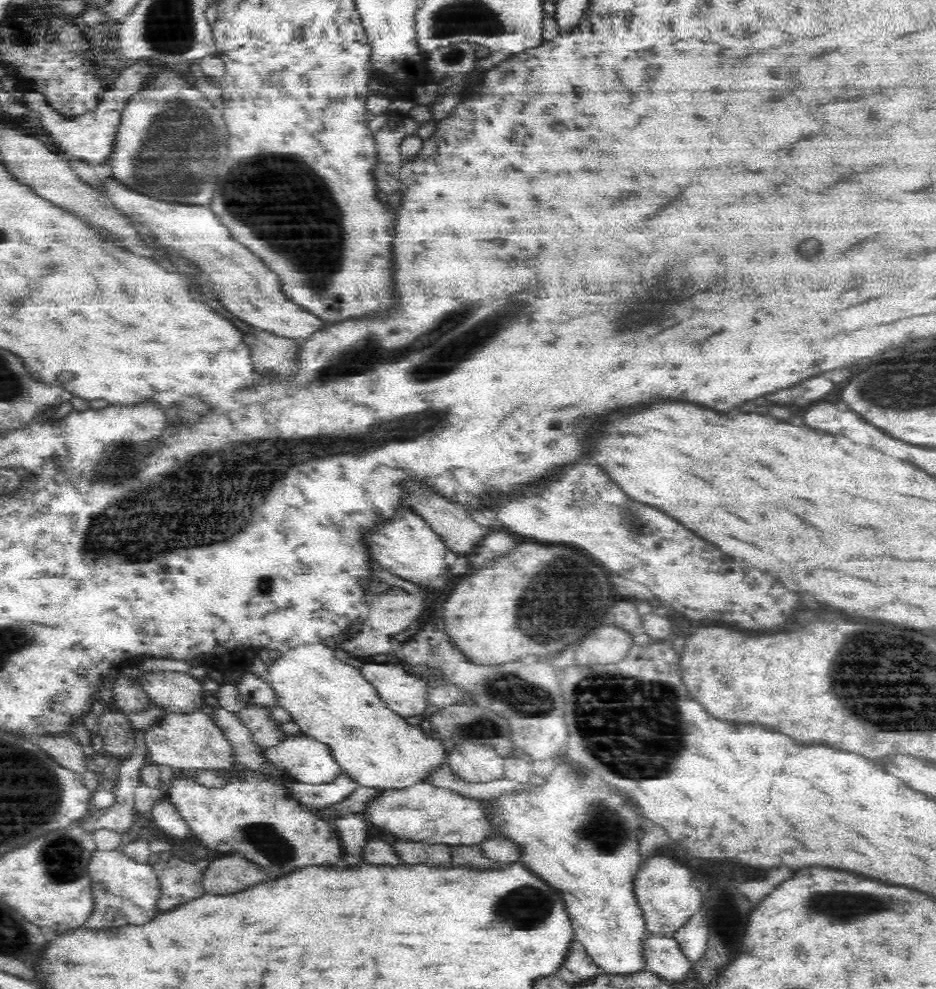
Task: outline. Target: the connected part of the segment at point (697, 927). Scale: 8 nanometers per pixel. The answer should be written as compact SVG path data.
M699 912L678 927L672 934L674 943L680 947L682 955L686 957L688 963L694 964L704 955L706 950L706 940L708 938L707 926L704 922L704 915Z

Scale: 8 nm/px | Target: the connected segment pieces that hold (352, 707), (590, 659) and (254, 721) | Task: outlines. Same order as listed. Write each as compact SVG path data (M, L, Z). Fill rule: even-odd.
M315 644L310 647L298 647L288 651L269 666L262 679L277 692L279 704L290 714L292 721L300 727L301 734L316 739L328 747L330 756L346 775L358 787L373 790L404 789L415 784L429 783L436 774L449 768L449 753L442 741L426 736L419 725L412 725L406 718L394 712L380 698L376 687L368 682L360 669L336 658L333 648L328 644Z
M602 626L596 628L578 644L574 650L572 667L596 667L611 665L620 662L627 656L628 651L634 645L633 635L628 634L616 627Z
M250 705L238 717L251 730L254 742L266 749L286 737L278 731L278 723L270 717L268 709Z

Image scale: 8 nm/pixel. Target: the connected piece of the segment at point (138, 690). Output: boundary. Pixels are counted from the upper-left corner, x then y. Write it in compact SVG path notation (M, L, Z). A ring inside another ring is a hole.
M118 676L113 688L113 698L120 712L128 715L137 715L148 712L153 707L148 695L140 684L130 678Z

